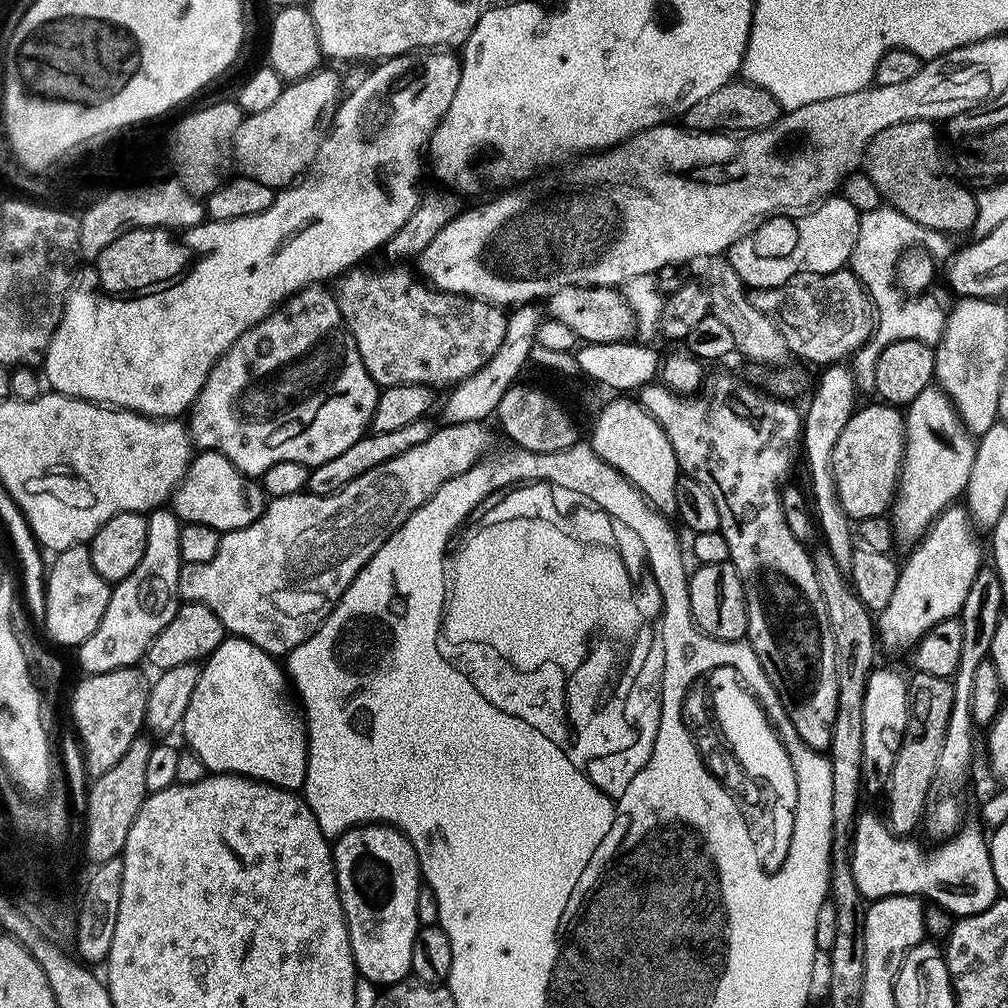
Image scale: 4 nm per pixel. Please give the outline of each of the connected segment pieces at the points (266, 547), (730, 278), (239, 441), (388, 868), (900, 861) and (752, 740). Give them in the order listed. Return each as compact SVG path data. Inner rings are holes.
M480 422L444 424L437 427L430 434L430 438L426 438L426 442L418 442L418 446L414 446L410 450L374 466L374 470L366 470L366 474L354 478L354 482L342 486L342 490L338 490L329 496L314 496L307 491L302 491L282 498L269 499L264 505L264 513L254 522L250 522L250 526L242 526L238 530L225 532L221 535L218 542L218 554L214 554L214 558L210 558L210 562L185 564L181 567L180 577L178 578L179 599L190 604L210 606L210 610L214 610L214 614L218 614L225 633L242 640L248 640L254 646L258 646L264 652L269 652L274 657L287 657L288 653L294 651L299 644L306 642L306 638L310 638L320 629L320 624L331 614L332 607L340 601L342 594L350 586L350 582L354 582L354 578L366 566L366 562L370 562L370 558L374 558L374 554L378 554L378 550L382 550L382 546L395 532L401 531L415 516L416 511L446 482L450 482L458 474L466 474L466 470L473 468L485 459L487 452L484 451L488 448L488 432L483 427L485 425Z
M722 256L711 259L709 264L706 286L712 298L711 315L719 318L730 329L736 352L748 360L757 360L760 364L780 364L784 359L789 359L786 338L782 338L774 322L770 322L770 318L766 318L766 314L762 314L762 310L752 304L749 289L742 282L742 278L738 278L734 266Z
M313 286L296 292L288 300L284 301L279 308L276 308L262 322L258 322L250 330L241 334L229 348L224 351L220 361L210 370L202 390L196 395L196 401L191 406L186 416L186 427L192 437L192 443L197 449L209 452L220 452L239 472L253 478L263 477L274 462L302 462L309 470L317 468L322 462L330 462L342 450L354 446L369 431L372 423L372 415L376 409L376 403L381 394L381 389L368 376L366 366L358 354L358 346L350 334L350 330L344 325L342 310L338 306L335 295L327 292L327 287Z
M361 824L335 837L331 849L336 885L348 923L352 953L359 965L359 975L377 986L396 984L409 975L410 950L414 950L416 930L421 927L418 922L418 890L422 887L422 877L414 846L399 830L388 824Z
M861 811L856 818L856 833L852 839L852 873L861 896L868 902L891 896L929 896L929 901L947 909L956 918L986 910L1001 895L1001 891L994 878L994 866L988 853L989 841L983 836L985 833L977 828L961 827L951 839L937 843L927 852L918 841L912 840L916 838L897 836L887 823L882 822L881 817L879 820L874 813Z
M716 668L707 673L707 691L710 693L710 712L716 721L716 726L728 743L728 748L742 762L748 776L758 778L765 788L779 790L781 794L795 789L796 771L792 765L790 754L780 740L780 735L773 728L764 707L753 696L748 685L740 679L733 668Z

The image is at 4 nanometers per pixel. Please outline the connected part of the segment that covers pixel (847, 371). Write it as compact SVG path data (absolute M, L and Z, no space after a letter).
M837 362L831 366L825 367L824 372L820 376L820 381L816 384L816 389L812 392L812 401L808 404L808 413L805 411L802 416L802 460L808 463L808 480L812 483L812 494L810 490L810 498L816 502L814 504L814 520L818 525L819 535L824 535L822 541L823 547L830 554L830 558L834 558L834 566L841 570L851 569L852 555L854 551L854 524L846 514L846 510L842 510L840 499L836 493L836 483L834 482L834 474L832 473L832 455L834 454L834 446L838 442L838 434L842 434L842 430L846 426L846 422L851 418L854 409L857 407L858 391L855 382L852 380L851 367L845 366L843 363Z

